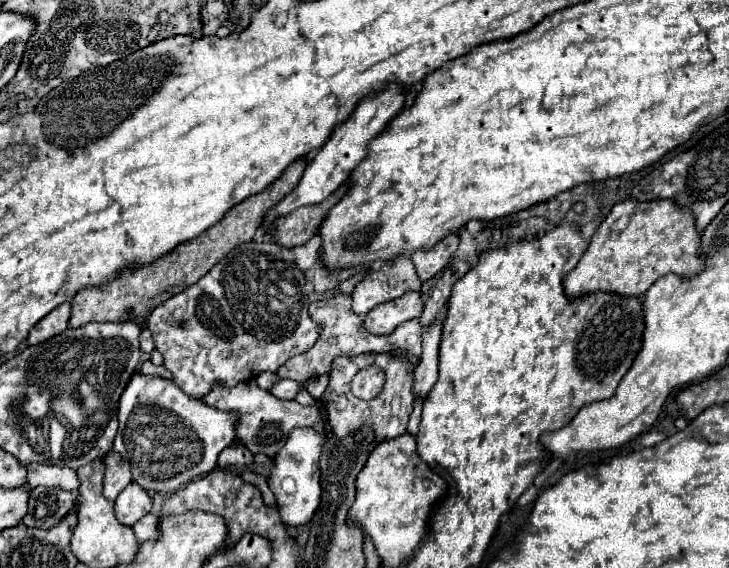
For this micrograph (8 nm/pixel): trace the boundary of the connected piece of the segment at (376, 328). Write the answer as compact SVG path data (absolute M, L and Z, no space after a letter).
M407 292L399 300L375 306L367 318L365 318L365 328L371 334L391 334L399 324L419 318L423 312L423 300L419 292Z

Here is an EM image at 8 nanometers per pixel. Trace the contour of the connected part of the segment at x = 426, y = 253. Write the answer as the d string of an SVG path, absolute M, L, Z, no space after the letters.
M449 234L445 236L439 244L435 244L429 250L417 250L411 260L417 268L417 274L421 278L421 282L433 278L435 274L439 274L451 260L451 256L455 254L459 246L459 236L457 234Z

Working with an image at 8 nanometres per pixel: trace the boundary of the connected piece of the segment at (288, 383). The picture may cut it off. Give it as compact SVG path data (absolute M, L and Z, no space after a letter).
M279 380L279 382L277 382L277 384L275 384L269 392L271 392L273 396L277 396L277 398L283 398L283 400L293 400L299 388L301 388L301 384L293 382L293 380Z

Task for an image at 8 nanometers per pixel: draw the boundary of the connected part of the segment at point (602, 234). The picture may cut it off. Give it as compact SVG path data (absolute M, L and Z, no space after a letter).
M671 200L619 202L593 234L577 266L567 274L565 292L569 296L579 296L597 290L613 290L617 294L643 296L657 278L669 272L693 276L703 270L705 264L699 254L699 238L701 232L695 228L693 212L679 208Z

